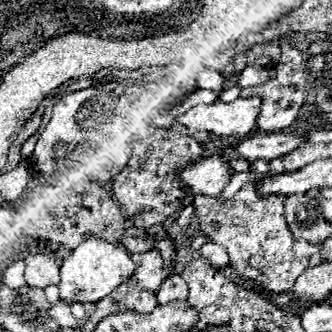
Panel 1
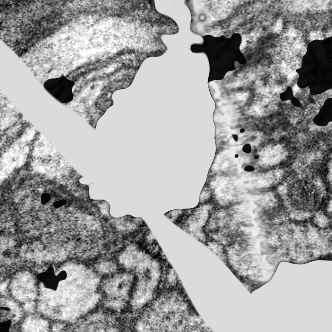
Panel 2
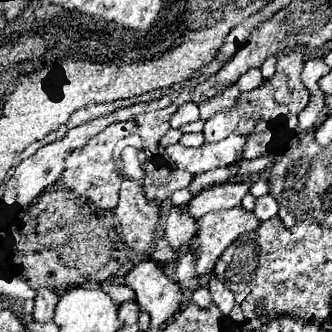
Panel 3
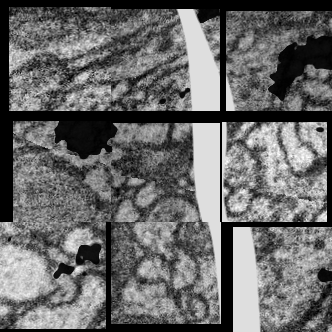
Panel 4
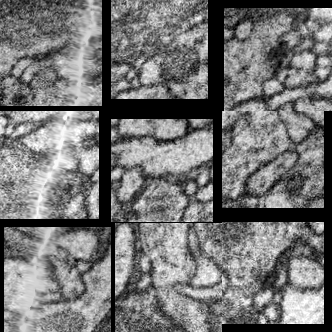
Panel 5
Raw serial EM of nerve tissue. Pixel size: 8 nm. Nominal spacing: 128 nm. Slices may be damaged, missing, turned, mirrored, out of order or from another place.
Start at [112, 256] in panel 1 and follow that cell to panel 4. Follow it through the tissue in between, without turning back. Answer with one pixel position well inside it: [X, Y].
[14, 273]

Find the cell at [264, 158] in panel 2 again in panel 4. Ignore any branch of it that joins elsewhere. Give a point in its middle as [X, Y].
[237, 204]

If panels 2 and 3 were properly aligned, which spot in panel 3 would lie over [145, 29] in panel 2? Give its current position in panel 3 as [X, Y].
[134, 77]

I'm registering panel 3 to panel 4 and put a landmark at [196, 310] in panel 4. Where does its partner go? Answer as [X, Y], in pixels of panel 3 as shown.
[265, 319]

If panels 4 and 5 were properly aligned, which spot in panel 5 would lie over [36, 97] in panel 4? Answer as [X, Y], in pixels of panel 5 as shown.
[48, 97]

